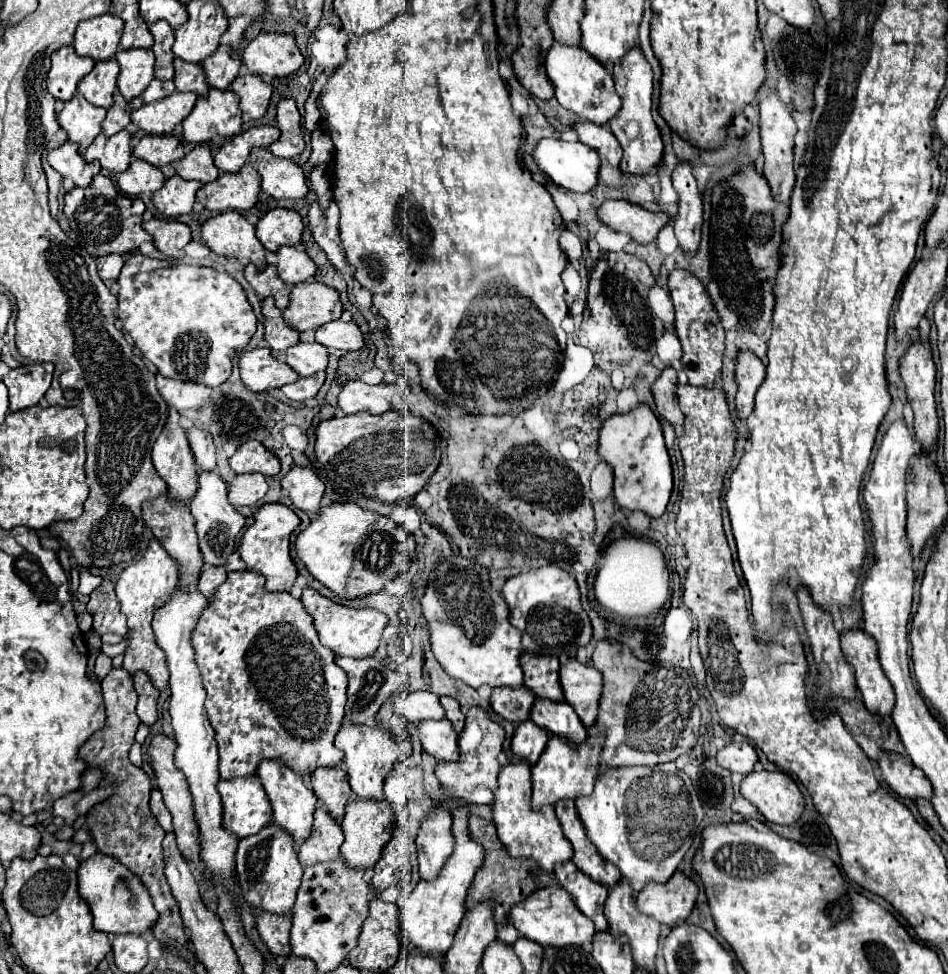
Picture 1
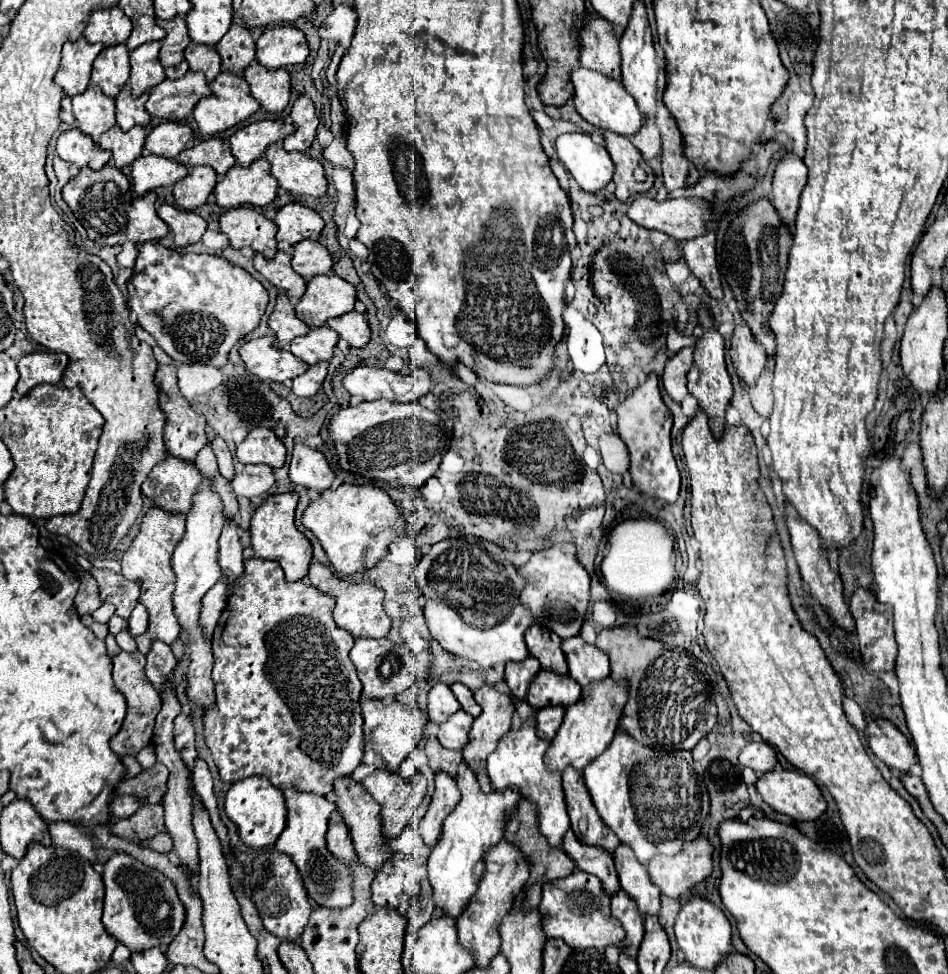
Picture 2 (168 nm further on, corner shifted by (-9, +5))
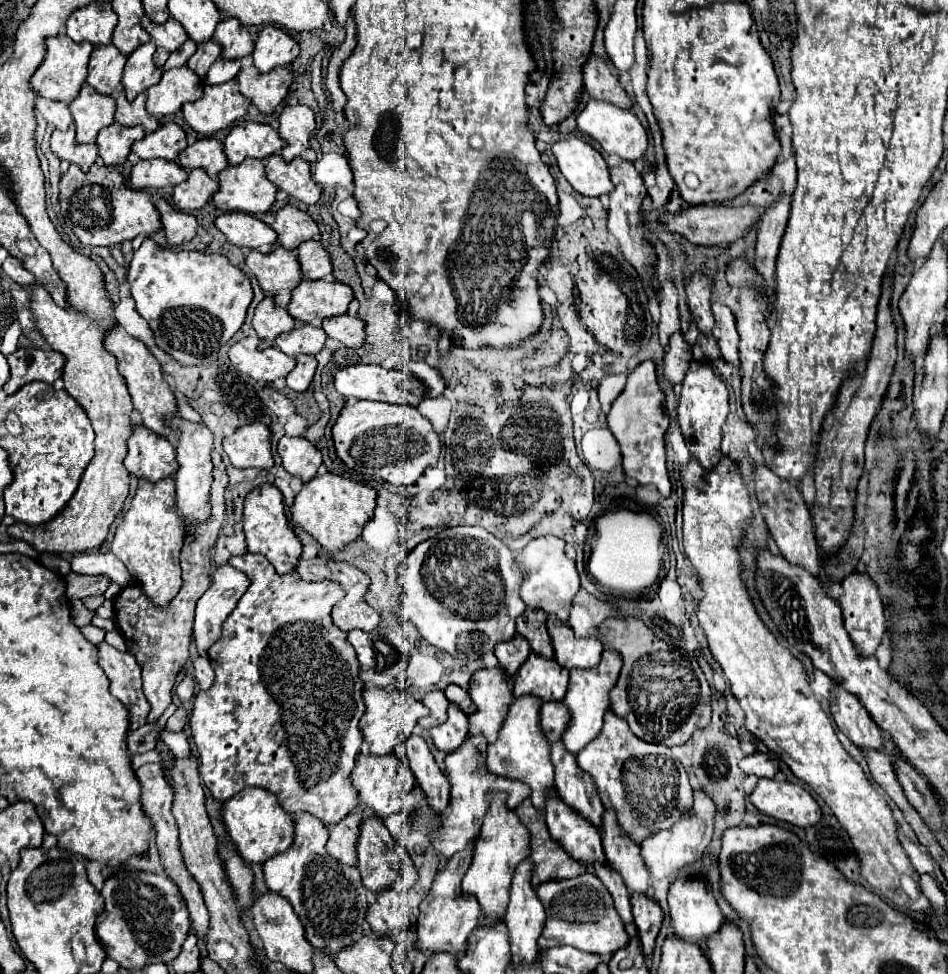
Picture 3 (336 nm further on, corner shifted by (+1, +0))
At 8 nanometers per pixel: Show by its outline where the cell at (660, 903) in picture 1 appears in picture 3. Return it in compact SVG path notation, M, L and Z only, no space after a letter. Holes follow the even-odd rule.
M702 791L694 793L694 811L692 817L688 819L680 819L672 829L668 831L660 831L652 837L648 837L646 841L640 843L642 849L642 859L648 867L648 871L656 877L656 879L666 879L672 875L672 871L678 871L686 865L692 865L696 861L702 859L704 849L708 847L710 839L712 839L712 823L714 823L714 813L716 807L710 801L708 795L704 795Z

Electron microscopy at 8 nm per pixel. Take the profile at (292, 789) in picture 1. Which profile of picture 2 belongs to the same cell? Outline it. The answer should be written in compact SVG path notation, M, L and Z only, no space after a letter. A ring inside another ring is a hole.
M294 788L284 792L284 796L286 796L286 808L288 808L288 824L286 824L286 830L280 834L280 840L274 844L274 850L292 858L292 862L296 864L302 876L304 888L308 896L314 900L314 904L326 906L326 908L338 908L338 910L350 906L354 902L352 870L348 868L346 862L340 862L338 858L334 858L334 854L326 848L328 820L330 820L330 814L336 810L336 804L324 796L296 792Z

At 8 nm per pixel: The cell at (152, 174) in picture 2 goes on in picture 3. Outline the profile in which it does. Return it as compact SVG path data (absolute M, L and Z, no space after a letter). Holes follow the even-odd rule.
M148 159L148 161L138 161L132 167L130 173L130 187L132 189L148 189L148 187L168 187L168 185L178 185L186 181L186 171L174 163L174 161L162 161L162 159Z

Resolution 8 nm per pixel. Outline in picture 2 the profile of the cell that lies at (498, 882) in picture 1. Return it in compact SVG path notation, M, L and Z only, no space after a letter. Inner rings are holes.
M522 798L520 804L518 804L518 812L514 814L514 818L506 824L506 832L504 832L504 838L512 844L516 844L522 854L530 860L532 868L530 868L530 880L526 882L524 886L524 892L526 892L526 908L536 908L538 902L540 902L540 892L542 892L542 882L548 882L548 880L554 880L554 878L560 878L562 876L562 866L564 866L564 876L570 876L574 870L576 870L576 862L570 860L570 856L562 850L562 848L554 848L548 844L548 840L542 836L542 832L538 830L538 810L536 810L536 804Z

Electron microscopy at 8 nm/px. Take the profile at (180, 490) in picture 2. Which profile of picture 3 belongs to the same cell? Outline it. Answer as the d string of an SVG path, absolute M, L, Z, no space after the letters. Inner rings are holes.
M136 425L134 435L128 439L128 455L124 459L124 465L136 479L150 483L166 477L176 477L176 447L144 425Z

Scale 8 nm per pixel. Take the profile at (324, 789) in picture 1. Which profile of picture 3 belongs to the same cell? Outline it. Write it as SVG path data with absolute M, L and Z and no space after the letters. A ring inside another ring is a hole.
M364 815L362 817L362 825L360 825L360 835L358 835L358 843L356 843L356 855L358 855L358 871L360 871L360 875L362 875L362 885L366 887L366 889L370 889L370 891L374 891L374 893L378 893L380 889L386 889L388 885L392 885L396 879L401 877L400 871L401 865L403 862L410 860L407 859L408 852L404 847L400 847L398 845L398 841L390 835L390 831L384 827L384 823L378 819L378 817L374 817L374 815Z

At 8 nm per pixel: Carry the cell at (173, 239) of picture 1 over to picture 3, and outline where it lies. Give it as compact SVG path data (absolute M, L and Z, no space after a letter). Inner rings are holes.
M162 199L156 203L156 209L160 213L160 221L162 221L166 241L170 247L184 245L196 237L198 223L196 223L194 215L186 215L182 211L176 211Z

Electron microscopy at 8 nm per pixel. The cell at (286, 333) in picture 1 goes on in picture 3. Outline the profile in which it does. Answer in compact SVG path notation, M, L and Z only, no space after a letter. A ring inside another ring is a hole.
M264 297L260 305L256 307L256 315L252 321L256 333L260 339L274 341L278 335L292 331L294 319L288 315L286 309L276 307L272 297Z

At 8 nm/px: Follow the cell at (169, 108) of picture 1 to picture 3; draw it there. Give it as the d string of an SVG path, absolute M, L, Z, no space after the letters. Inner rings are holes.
M188 67L170 69L162 75L160 83L146 91L146 97L146 111L162 119L178 113L184 103L202 97L202 79Z

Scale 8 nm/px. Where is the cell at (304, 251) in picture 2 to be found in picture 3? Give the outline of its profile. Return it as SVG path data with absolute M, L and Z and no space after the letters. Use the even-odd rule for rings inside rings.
M314 239L304 241L298 249L300 271L304 279L324 279L332 273L332 261L328 251Z

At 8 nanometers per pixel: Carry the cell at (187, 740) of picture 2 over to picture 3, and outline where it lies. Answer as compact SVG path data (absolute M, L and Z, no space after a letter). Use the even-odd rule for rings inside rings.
M176 709L176 713L166 721L166 731L172 731L172 733L182 731L186 725L186 717L188 717L188 713L184 709Z

